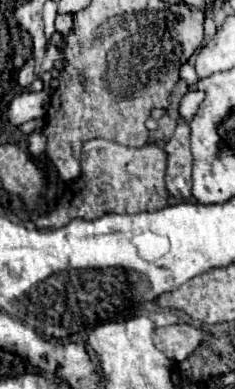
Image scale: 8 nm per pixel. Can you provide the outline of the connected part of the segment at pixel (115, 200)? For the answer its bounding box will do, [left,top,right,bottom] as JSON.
[37,140,167,228]

